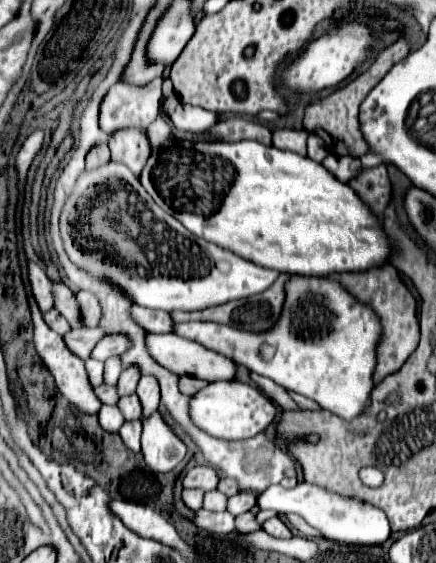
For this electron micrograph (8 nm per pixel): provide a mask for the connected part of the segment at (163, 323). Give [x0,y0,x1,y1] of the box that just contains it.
[131,305,173,333]

